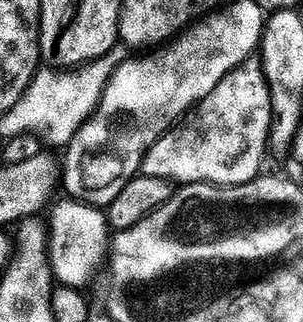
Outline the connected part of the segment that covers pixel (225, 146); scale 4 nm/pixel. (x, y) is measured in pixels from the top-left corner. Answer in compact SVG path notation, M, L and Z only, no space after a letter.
M250 58L244 60L238 68L231 70L207 98L188 113L180 122L174 124L172 130L161 136L145 151L141 163L140 175L151 178L163 178L184 186L201 183L214 186L247 184L262 175L261 159L267 156L269 146L269 128L273 125L273 111L271 110L271 94L269 83L265 77L265 67L260 59Z

